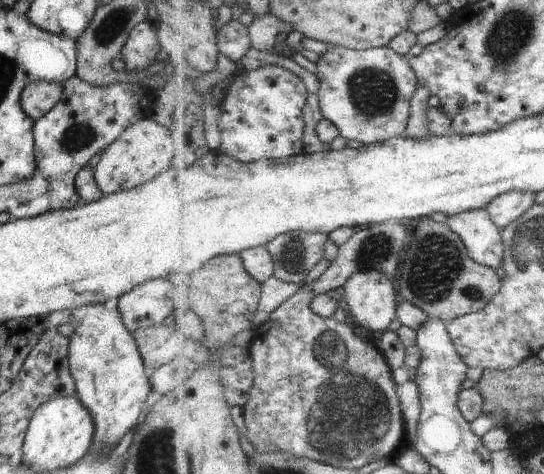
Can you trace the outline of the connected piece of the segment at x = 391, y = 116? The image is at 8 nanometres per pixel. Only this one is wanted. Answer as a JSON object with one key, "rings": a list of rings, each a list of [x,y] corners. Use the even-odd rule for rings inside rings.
{"rings":[[[332,46],[319,55],[316,77],[320,83],[317,95],[320,111],[325,119],[332,121],[341,131],[341,136],[363,144],[383,143],[401,137],[410,123],[411,99],[418,91],[418,73],[407,56],[399,55],[391,46],[352,50]]]}

